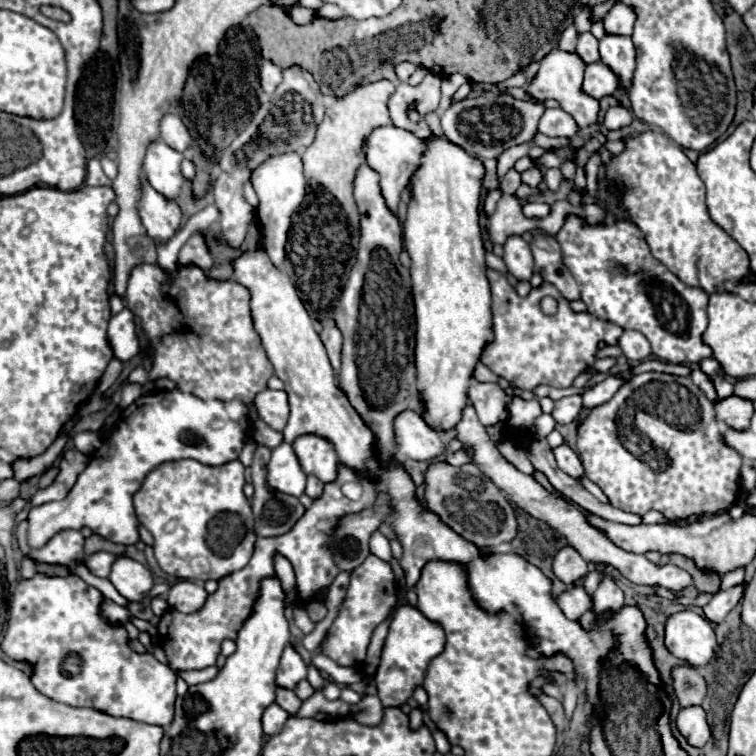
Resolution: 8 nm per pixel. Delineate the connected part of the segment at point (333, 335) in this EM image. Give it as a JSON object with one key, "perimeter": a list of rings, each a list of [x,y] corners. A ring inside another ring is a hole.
{"perimeter":[[[332,319],[324,321],[324,331],[320,333],[320,339],[326,347],[326,353],[330,357],[330,363],[334,367],[334,373],[338,373],[340,369],[340,349],[342,349],[342,333],[338,331],[338,327],[334,325]]]}

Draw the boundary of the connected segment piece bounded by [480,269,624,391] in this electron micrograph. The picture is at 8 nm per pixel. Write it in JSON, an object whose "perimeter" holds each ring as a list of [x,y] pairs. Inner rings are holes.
{"perimeter":[[[488,269],[488,281],[490,281],[491,290],[491,311],[492,325],[494,325],[494,341],[484,349],[482,353],[482,363],[492,369],[496,375],[508,379],[510,383],[532,391],[536,385],[550,385],[550,387],[570,387],[572,381],[588,371],[592,367],[592,363],[596,361],[596,349],[598,343],[604,341],[606,345],[616,345],[620,335],[622,335],[622,327],[618,327],[616,323],[606,323],[602,319],[594,319],[594,315],[590,315],[588,311],[584,313],[574,313],[570,309],[570,301],[562,299],[562,295],[558,293],[558,289],[546,281],[542,281],[542,285],[538,289],[532,289],[528,293],[528,297],[520,297],[514,287],[506,281],[504,275],[500,275],[494,269]],[[542,297],[554,297],[558,301],[558,313],[556,315],[544,315],[540,309],[540,299]]]}

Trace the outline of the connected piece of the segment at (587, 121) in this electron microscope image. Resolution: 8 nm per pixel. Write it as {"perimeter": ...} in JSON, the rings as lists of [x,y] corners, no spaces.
{"perimeter":[[[554,49],[550,55],[546,55],[542,59],[540,69],[534,75],[534,79],[526,83],[526,93],[532,99],[556,99],[562,105],[562,109],[574,117],[574,121],[578,123],[580,129],[590,127],[596,123],[596,117],[598,117],[598,101],[588,97],[582,91],[584,67],[586,67],[586,63],[576,53],[566,53],[566,51]]]}

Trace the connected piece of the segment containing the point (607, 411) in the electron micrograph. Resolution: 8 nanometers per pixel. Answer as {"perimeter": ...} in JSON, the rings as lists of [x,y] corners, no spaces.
{"perimeter":[[[642,373],[628,379],[616,395],[590,411],[582,427],[578,427],[578,457],[586,477],[594,481],[608,497],[610,505],[644,515],[654,509],[672,523],[698,515],[700,519],[728,511],[740,499],[740,467],[742,455],[722,439],[722,425],[714,419],[714,405],[688,377],[668,373]]]}

